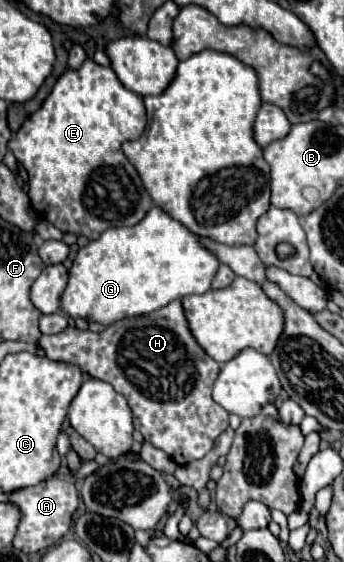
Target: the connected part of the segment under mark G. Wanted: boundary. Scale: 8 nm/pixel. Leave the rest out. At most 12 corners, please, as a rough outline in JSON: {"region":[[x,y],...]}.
{"region":[[153,206],[77,252],[61,308],[109,326],[207,292],[219,258]]}

